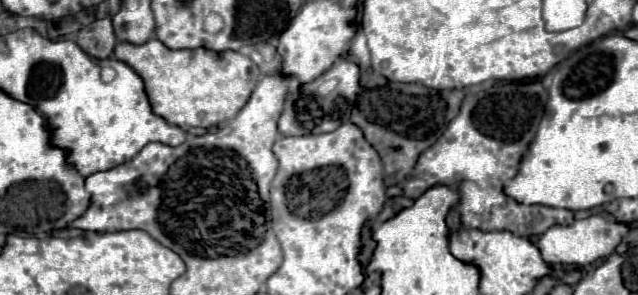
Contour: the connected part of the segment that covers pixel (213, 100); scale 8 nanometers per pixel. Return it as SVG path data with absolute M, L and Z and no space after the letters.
M149 40L141 46L119 42L115 58L129 64L143 78L153 112L179 128L213 128L233 120L261 78L257 64L239 52L211 52L207 48L171 50L159 40Z

